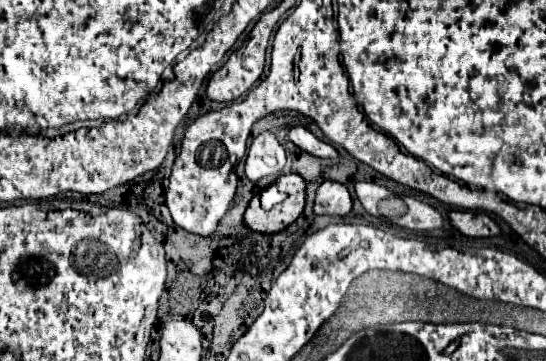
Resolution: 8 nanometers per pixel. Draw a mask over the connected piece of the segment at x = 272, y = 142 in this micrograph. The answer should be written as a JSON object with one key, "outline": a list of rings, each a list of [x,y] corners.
{"outline":[[[262,132],[252,140],[246,156],[248,180],[256,182],[264,176],[276,174],[284,168],[284,164],[286,164],[286,152],[272,132]]]}

